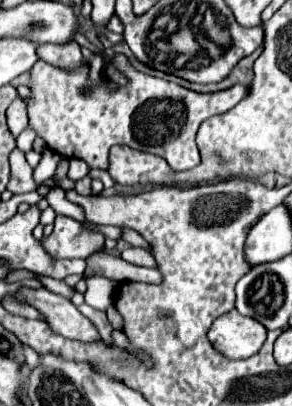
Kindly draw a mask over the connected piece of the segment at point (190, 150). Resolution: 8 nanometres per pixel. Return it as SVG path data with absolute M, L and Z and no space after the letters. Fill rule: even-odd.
M116 56L112 62L128 76L128 84L110 94L106 90L106 78L102 78L90 96L82 96L82 88L88 80L88 66L78 68L78 72L62 72L38 60L32 68L32 100L26 100L30 126L50 150L70 158L80 158L90 168L106 170L110 148L124 144L132 150L166 158L166 162L178 172L190 170L200 164L200 154L194 142L194 134L200 124L206 118L234 108L248 94L244 86L234 86L214 94L194 94L182 86L172 86L172 82L162 78L136 72L124 56Z

